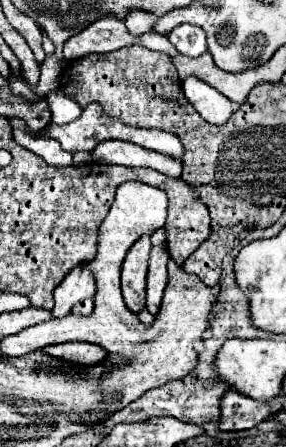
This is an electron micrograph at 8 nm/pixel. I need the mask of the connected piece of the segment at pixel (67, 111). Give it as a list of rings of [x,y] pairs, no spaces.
[[[53,90],[47,94],[47,102],[51,108],[51,122],[57,126],[63,126],[67,122],[73,122],[75,118],[81,116],[81,106],[77,102],[73,102],[71,98],[67,98],[61,90]]]

